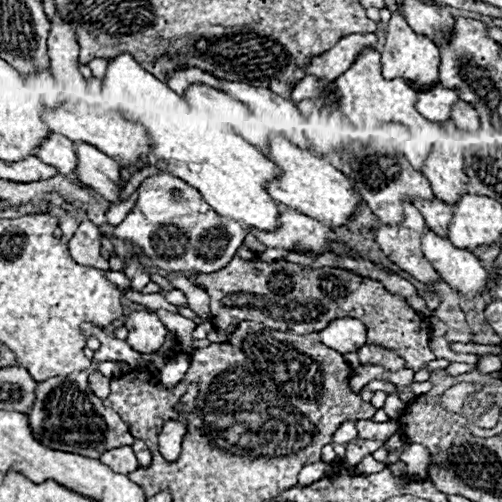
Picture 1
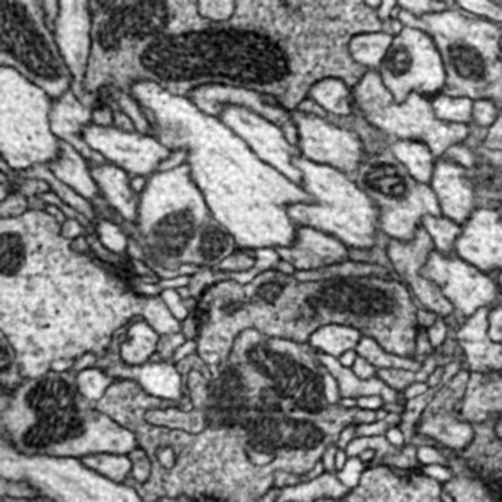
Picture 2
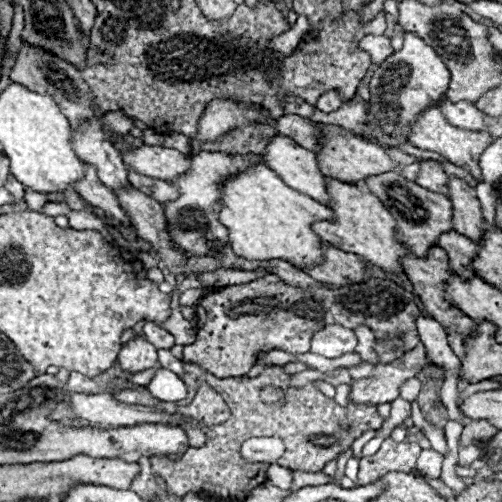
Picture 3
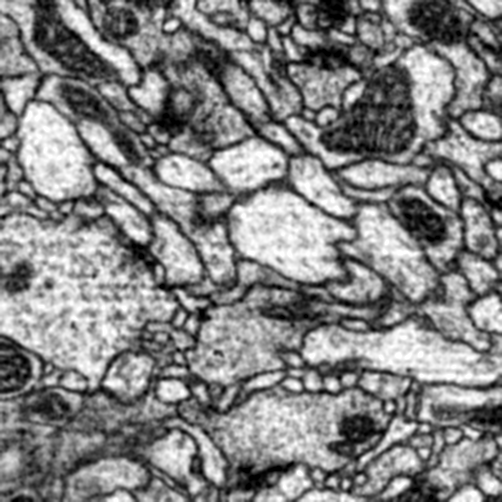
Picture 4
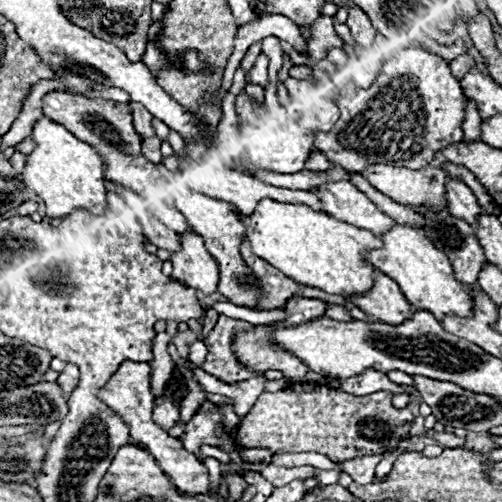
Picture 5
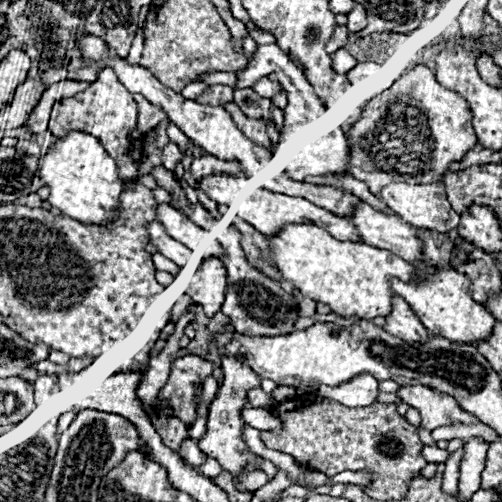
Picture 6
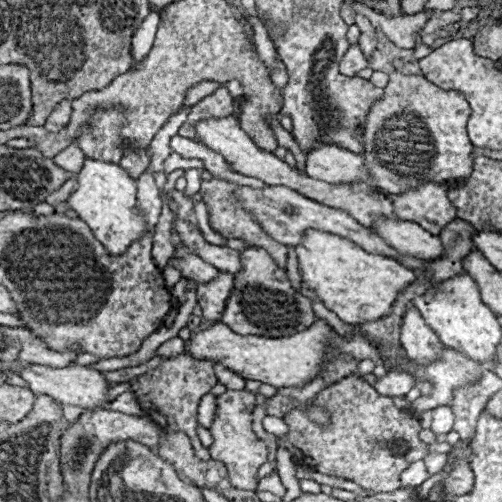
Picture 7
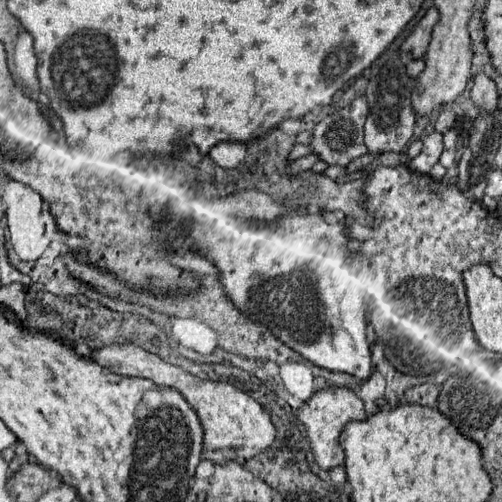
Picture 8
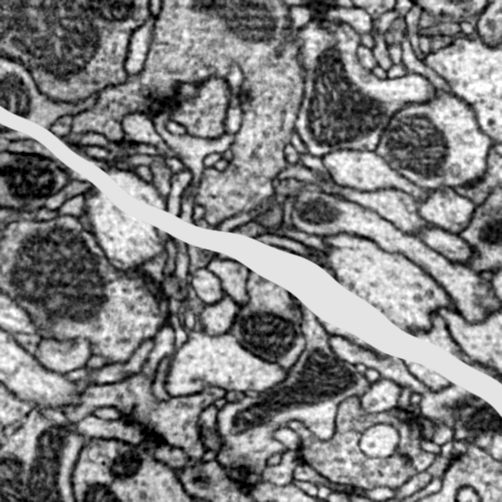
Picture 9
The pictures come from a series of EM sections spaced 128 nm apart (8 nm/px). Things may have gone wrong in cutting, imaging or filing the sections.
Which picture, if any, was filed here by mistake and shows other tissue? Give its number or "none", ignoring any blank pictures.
8

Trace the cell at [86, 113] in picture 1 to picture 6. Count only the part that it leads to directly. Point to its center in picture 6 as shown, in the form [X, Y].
[267, 211]

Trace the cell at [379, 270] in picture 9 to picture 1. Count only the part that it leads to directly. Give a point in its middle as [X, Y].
[190, 142]

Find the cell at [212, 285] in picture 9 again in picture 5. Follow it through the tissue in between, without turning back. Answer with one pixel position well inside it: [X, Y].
[155, 232]

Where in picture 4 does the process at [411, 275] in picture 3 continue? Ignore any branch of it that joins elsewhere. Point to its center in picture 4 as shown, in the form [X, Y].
[448, 314]

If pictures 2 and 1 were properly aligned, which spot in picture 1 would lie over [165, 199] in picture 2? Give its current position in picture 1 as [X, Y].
[171, 199]

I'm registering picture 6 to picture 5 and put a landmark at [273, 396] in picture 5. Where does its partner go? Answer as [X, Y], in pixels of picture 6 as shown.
[274, 405]

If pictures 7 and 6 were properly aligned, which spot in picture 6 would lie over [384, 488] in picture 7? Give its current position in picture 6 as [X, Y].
[391, 496]

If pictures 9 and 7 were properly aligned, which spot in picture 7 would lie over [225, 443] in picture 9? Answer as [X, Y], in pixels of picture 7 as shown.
[230, 436]

